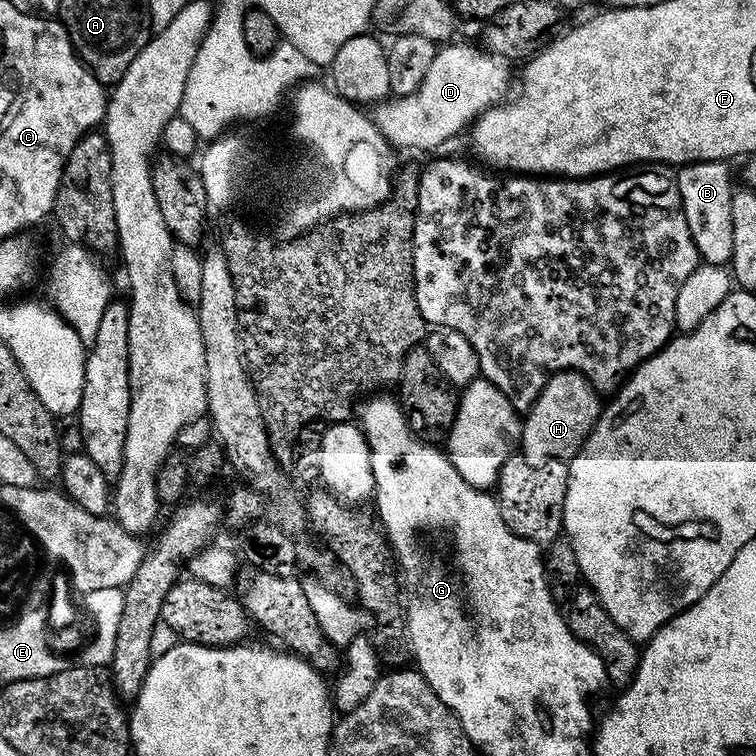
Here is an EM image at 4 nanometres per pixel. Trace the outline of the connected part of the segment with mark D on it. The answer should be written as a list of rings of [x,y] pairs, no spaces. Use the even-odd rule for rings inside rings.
[[[445,43],[437,51],[416,92],[409,96],[393,95],[375,105],[374,119],[378,130],[397,149],[439,150],[442,142],[456,140],[459,132],[464,127],[465,131],[484,109],[501,103],[509,95],[508,83],[514,80],[514,72],[512,76],[508,69],[511,68],[509,61],[476,44],[456,43]]]

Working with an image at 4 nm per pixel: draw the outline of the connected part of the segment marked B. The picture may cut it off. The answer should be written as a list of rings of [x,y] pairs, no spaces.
[[[699,160],[696,164],[683,165],[675,173],[686,226],[690,226],[694,246],[700,251],[701,261],[705,264],[727,265],[734,250],[734,222],[730,218],[734,185],[728,167],[722,160]]]

